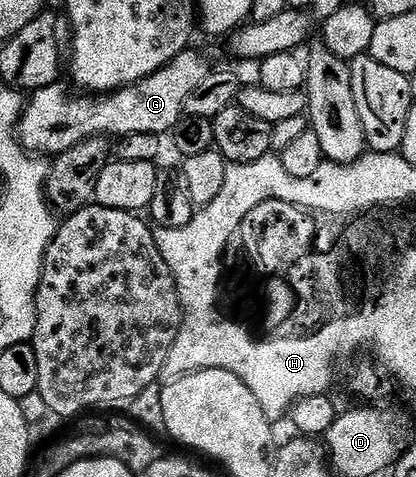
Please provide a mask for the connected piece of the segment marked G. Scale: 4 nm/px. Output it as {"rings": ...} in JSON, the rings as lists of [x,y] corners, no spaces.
{"rings":[[[189,49],[158,69],[158,73],[123,87],[121,91],[104,93],[99,97],[76,93],[80,95],[68,99],[63,82],[44,87],[41,91],[31,92],[24,113],[20,116],[20,144],[25,151],[37,156],[55,157],[74,149],[74,145],[82,141],[97,137],[127,137],[132,134],[167,136],[185,118],[190,93],[194,93],[194,89],[206,81],[209,73],[207,61],[195,49]]]}

